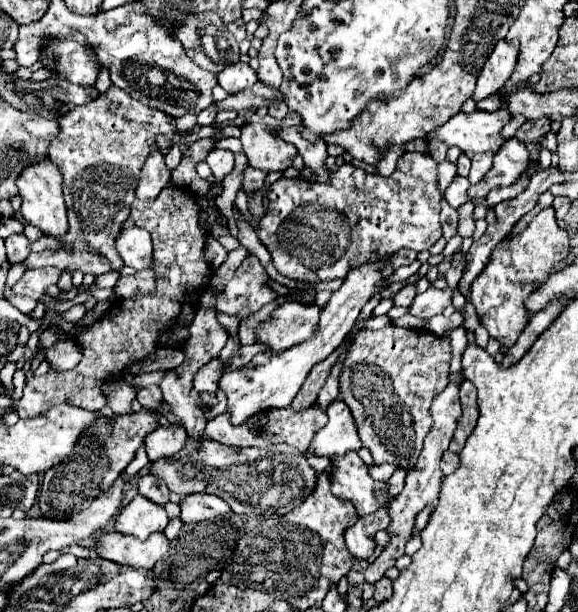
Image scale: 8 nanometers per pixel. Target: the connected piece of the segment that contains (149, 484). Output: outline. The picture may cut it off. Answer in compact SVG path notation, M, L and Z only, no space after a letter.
M143 475L141 479L139 479L139 483L137 483L137 487L139 487L139 493L143 495L143 497L147 497L147 499L151 499L153 503L159 503L159 505L165 505L167 501L169 501L169 489L167 489L167 485L165 485L165 481L161 481L159 477L155 477L155 475Z

